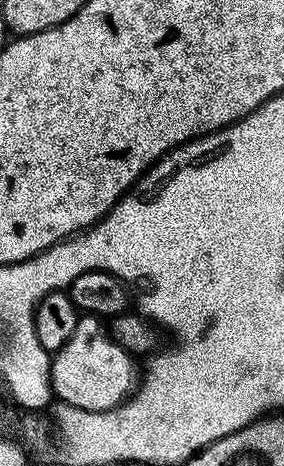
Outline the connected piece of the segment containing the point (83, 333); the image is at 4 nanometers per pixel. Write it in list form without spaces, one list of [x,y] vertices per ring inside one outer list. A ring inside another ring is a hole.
[[[84,315],[76,322],[74,335],[70,335],[68,342],[51,358],[52,392],[65,405],[73,405],[75,409],[85,409],[91,413],[101,413],[107,409],[115,409],[133,392],[134,377],[132,381],[133,354],[129,353],[112,340],[99,320],[91,315]]]

